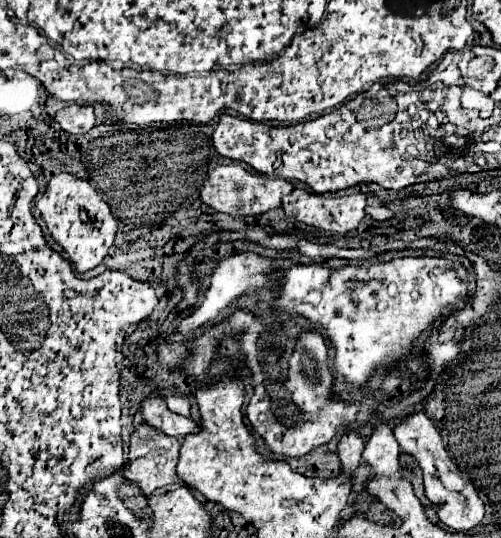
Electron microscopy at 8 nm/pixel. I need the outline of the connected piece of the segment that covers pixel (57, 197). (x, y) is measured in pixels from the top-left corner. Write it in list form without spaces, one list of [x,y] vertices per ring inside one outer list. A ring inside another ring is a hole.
[[[68,172],[56,174],[48,182],[44,198],[40,198],[36,202],[36,208],[40,210],[42,220],[46,222],[52,238],[66,250],[68,258],[72,260],[72,264],[78,272],[88,272],[104,260],[104,256],[116,236],[116,220],[110,214],[110,206],[100,198],[100,194],[88,184],[86,178],[78,178]],[[80,210],[86,210],[86,212],[90,212],[90,216],[100,218],[102,220],[100,230],[94,228],[90,222],[84,222],[80,218]]]

